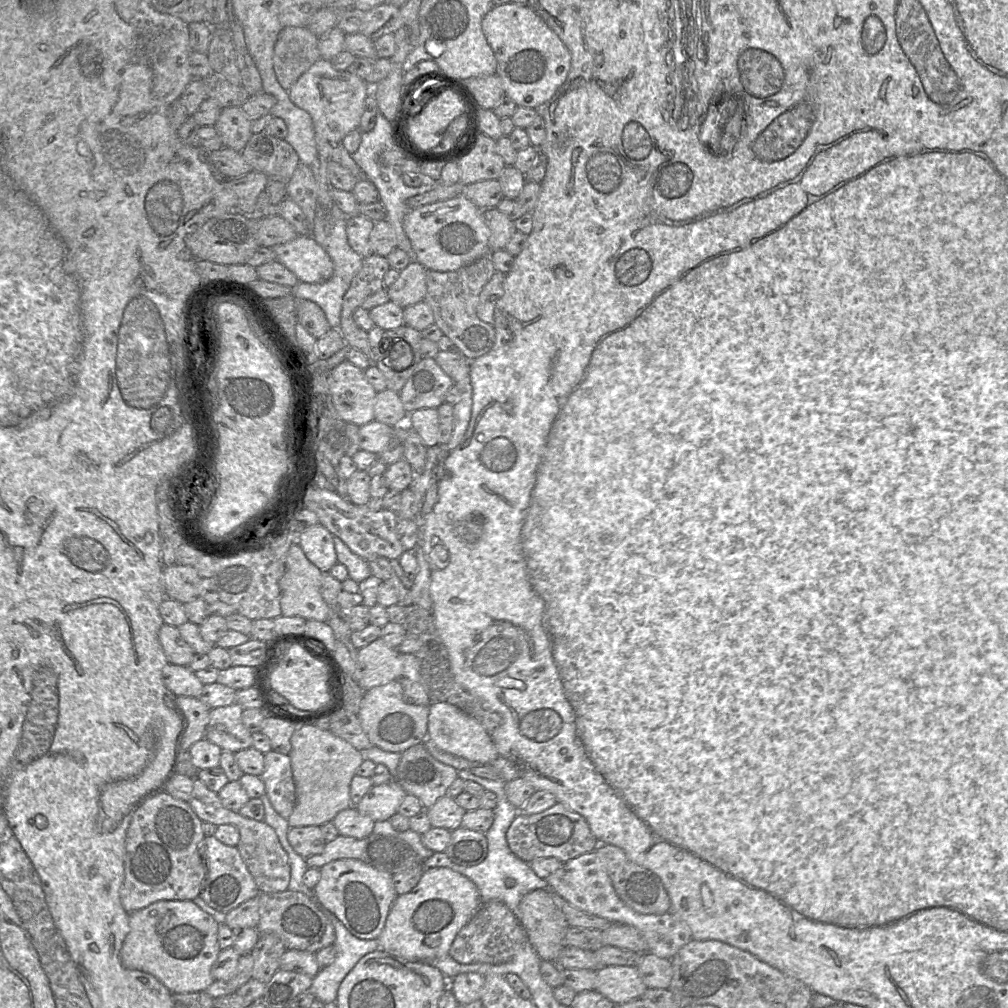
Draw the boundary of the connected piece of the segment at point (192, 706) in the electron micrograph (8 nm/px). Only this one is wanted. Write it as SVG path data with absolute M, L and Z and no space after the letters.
M177 696L177 706L187 723L182 749L189 750L195 742L205 738L210 708L193 696Z

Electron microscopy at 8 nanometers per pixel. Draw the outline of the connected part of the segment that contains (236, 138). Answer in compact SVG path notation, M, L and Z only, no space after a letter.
M234 106L221 109L214 127L221 137L223 147L241 152L252 135L251 123L242 108Z

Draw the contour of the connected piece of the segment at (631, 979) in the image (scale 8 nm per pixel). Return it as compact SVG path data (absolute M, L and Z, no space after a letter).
M605 966L596 971L595 990L618 1005L641 998L647 986L636 966Z

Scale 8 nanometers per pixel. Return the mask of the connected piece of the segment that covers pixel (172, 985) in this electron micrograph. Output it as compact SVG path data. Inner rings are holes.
M160 900L129 914L130 931L120 950L122 965L153 975L172 994L206 991L214 982L212 967L221 952L218 943L219 923L192 900Z

